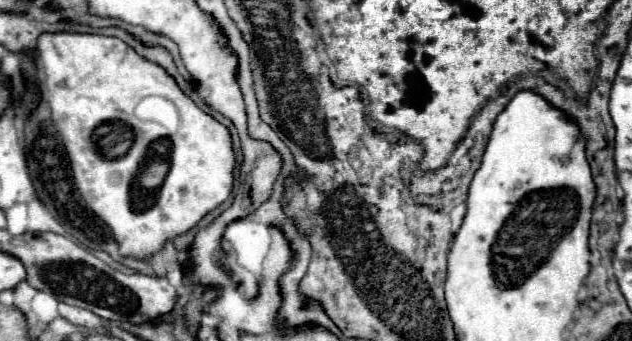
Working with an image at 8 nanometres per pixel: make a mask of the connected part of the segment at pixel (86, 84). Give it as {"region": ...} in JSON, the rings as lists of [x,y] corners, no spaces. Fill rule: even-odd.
{"region":[[[42,34],[38,38],[38,50],[40,50],[40,62],[46,70],[46,88],[48,88],[48,102],[50,102],[50,110],[52,110],[52,118],[56,124],[56,130],[62,136],[64,148],[68,152],[70,164],[72,164],[72,174],[76,180],[76,186],[82,194],[82,198],[86,200],[86,204],[112,228],[112,234],[120,246],[120,254],[122,256],[132,256],[132,258],[140,258],[140,260],[148,260],[154,252],[158,252],[166,240],[172,240],[174,236],[180,236],[184,232],[188,232],[204,214],[208,214],[210,210],[214,210],[218,204],[222,204],[230,192],[232,192],[232,170],[234,170],[234,150],[232,150],[232,138],[226,126],[222,126],[220,122],[216,122],[210,114],[202,112],[174,82],[172,76],[166,74],[164,68],[160,68],[158,64],[152,64],[148,60],[144,60],[142,56],[138,56],[128,44],[124,44],[120,38],[110,38],[110,36],[98,36],[98,34]],[[148,96],[162,96],[162,98],[170,98],[168,102],[174,106],[174,112],[178,112],[178,122],[174,124],[158,124],[158,122],[144,122],[138,118],[136,108],[138,104],[148,98]],[[162,140],[162,148],[168,148],[168,174],[164,176],[164,188],[144,188],[140,184],[140,174],[142,174],[142,166],[144,166],[144,158],[150,150],[150,144]]]}

